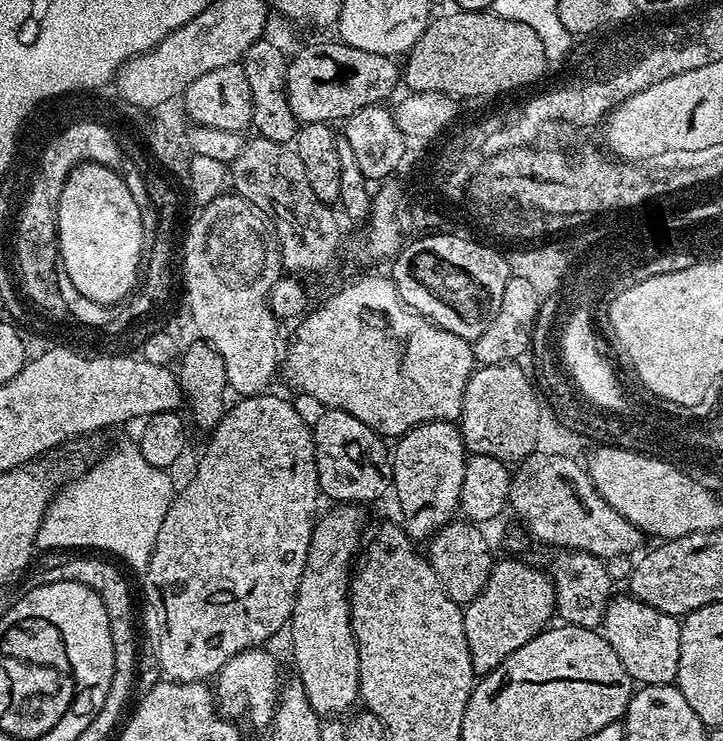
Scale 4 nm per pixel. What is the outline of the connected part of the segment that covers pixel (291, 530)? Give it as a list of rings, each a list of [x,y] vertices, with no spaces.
[[[261,394],[258,396],[246,396],[237,399],[236,405],[229,407],[225,411],[221,420],[216,424],[216,427],[211,429],[210,435],[212,436],[208,440],[208,445],[204,448],[204,457],[199,457],[198,463],[195,465],[196,473],[194,474],[193,481],[190,482],[185,489],[177,491],[175,493],[172,505],[166,510],[166,518],[162,518],[162,530],[158,530],[158,538],[154,542],[152,547],[152,557],[148,563],[144,576],[144,592],[148,595],[148,604],[156,611],[156,624],[160,627],[160,641],[156,644],[154,649],[154,655],[159,671],[163,673],[167,679],[179,680],[181,684],[195,684],[197,682],[207,681],[209,678],[215,677],[219,672],[220,667],[224,665],[230,658],[234,658],[240,652],[245,652],[247,648],[255,648],[257,646],[267,645],[267,640],[271,636],[276,636],[280,631],[289,627],[292,619],[292,611],[294,610],[294,602],[296,601],[296,595],[298,594],[298,586],[302,582],[302,574],[304,573],[304,567],[308,561],[308,551],[310,550],[310,538],[312,537],[312,526],[317,519],[318,511],[316,512],[316,499],[321,499],[322,493],[320,491],[320,483],[318,482],[318,470],[316,469],[316,455],[314,454],[314,442],[312,441],[312,430],[309,421],[304,421],[304,416],[291,404],[288,400],[283,400],[280,396],[272,396],[273,394]]]

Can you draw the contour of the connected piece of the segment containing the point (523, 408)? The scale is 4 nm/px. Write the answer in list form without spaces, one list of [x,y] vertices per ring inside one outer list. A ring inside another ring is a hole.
[[[513,362],[511,364],[499,364],[498,366],[480,366],[473,371],[472,377],[468,380],[468,385],[464,391],[464,401],[462,402],[462,410],[460,411],[460,419],[458,427],[462,438],[464,439],[465,449],[474,456],[489,456],[490,458],[498,458],[505,462],[519,462],[525,456],[533,455],[537,451],[538,445],[536,443],[540,440],[540,404],[542,408],[542,400],[538,395],[538,389],[530,379],[529,373],[520,369],[519,363]]]

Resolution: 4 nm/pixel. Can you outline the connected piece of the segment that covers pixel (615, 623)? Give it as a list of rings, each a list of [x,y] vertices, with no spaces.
[[[630,594],[623,595],[613,595],[608,601],[602,625],[604,639],[618,654],[618,662],[622,662],[622,666],[626,666],[626,670],[637,685],[675,684],[678,674],[678,650],[680,649],[680,620],[654,606],[646,606],[646,602],[636,600]]]

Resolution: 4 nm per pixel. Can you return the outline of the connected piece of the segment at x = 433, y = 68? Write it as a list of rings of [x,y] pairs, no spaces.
[[[452,10],[449,16],[437,20],[435,17],[422,38],[407,52],[402,64],[402,84],[412,94],[437,92],[463,101],[475,96],[515,93],[528,85],[538,85],[540,71],[547,68],[549,62],[542,38],[530,26],[502,18],[492,10]]]

